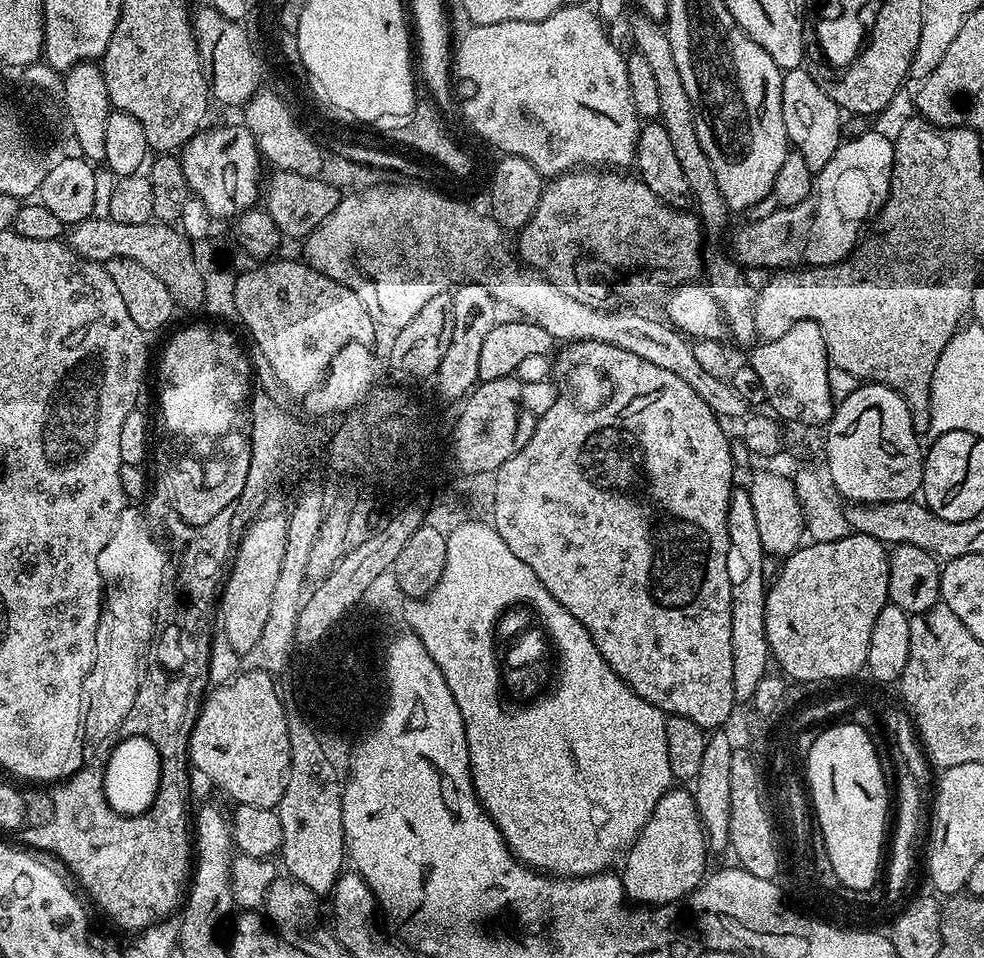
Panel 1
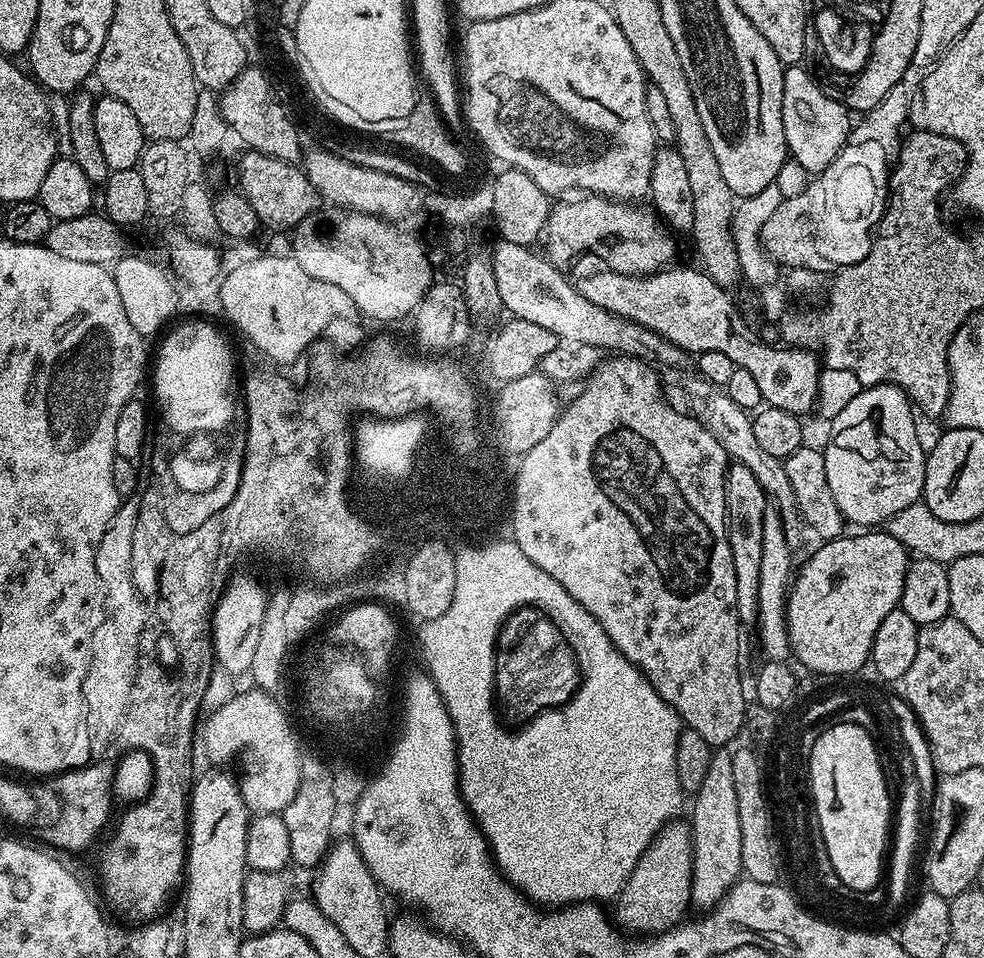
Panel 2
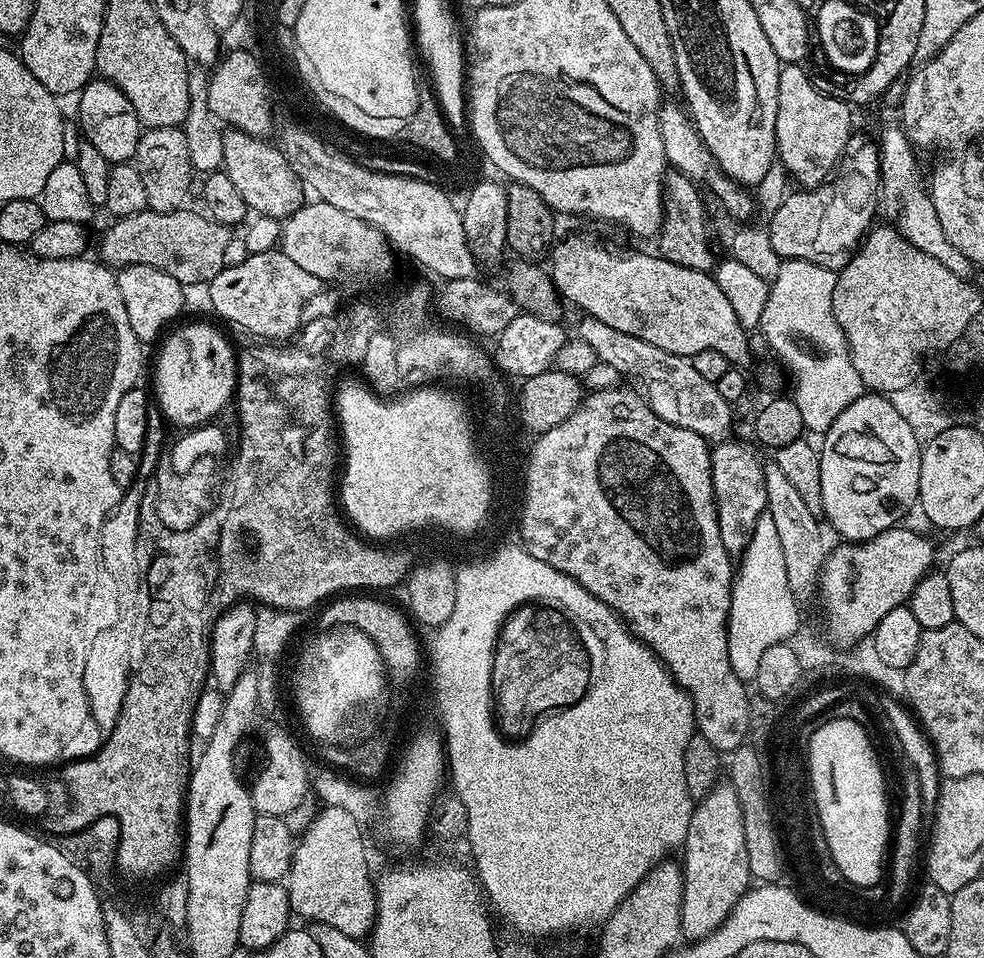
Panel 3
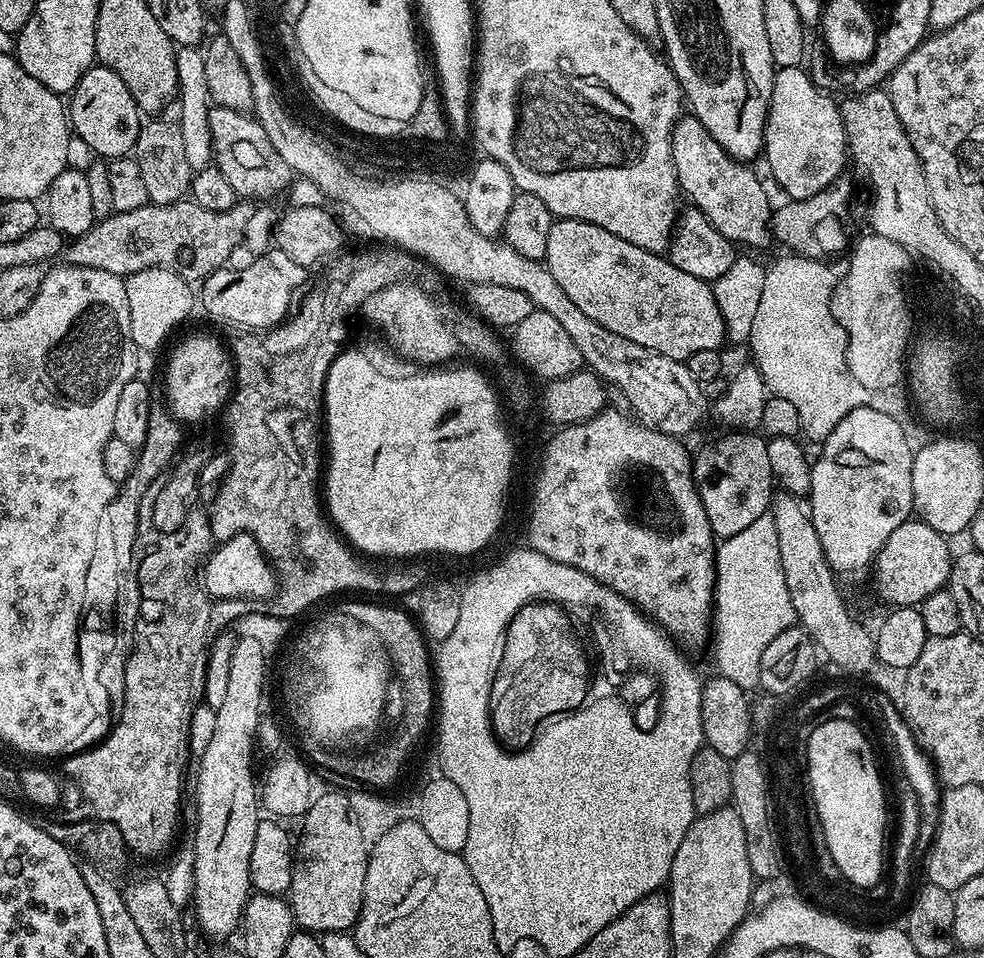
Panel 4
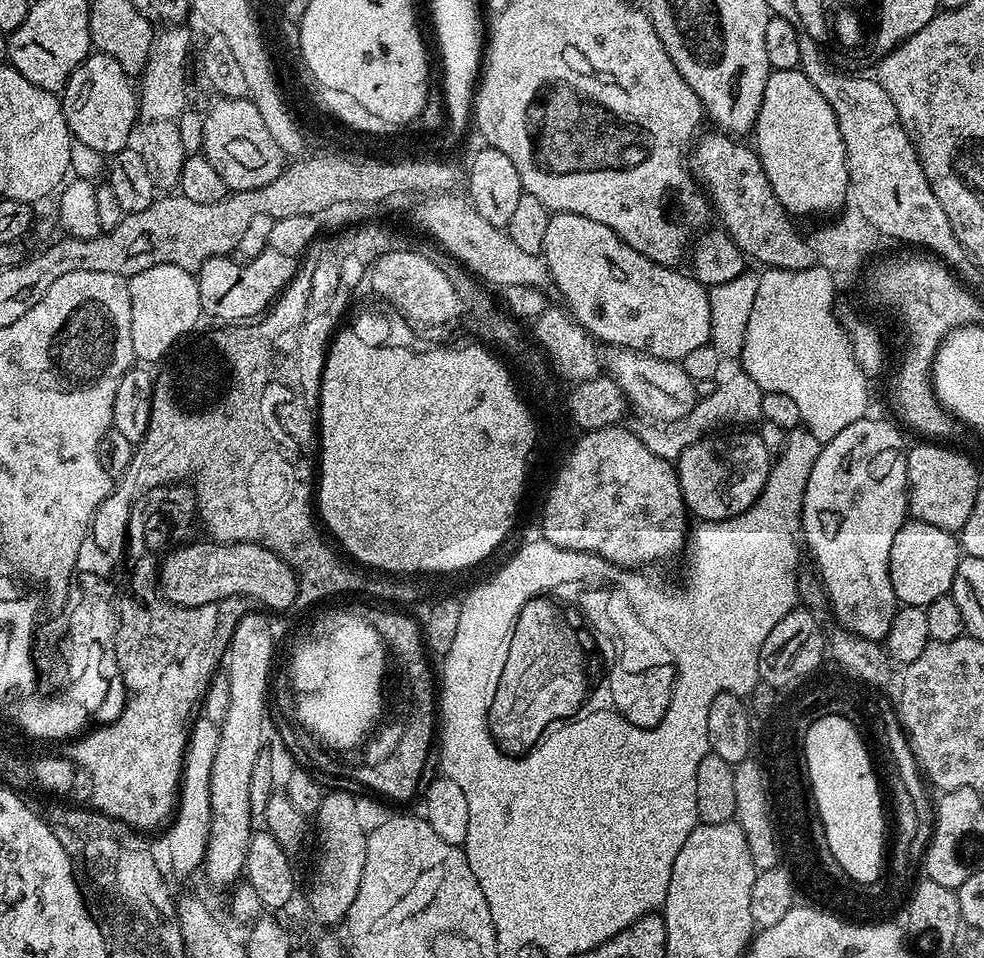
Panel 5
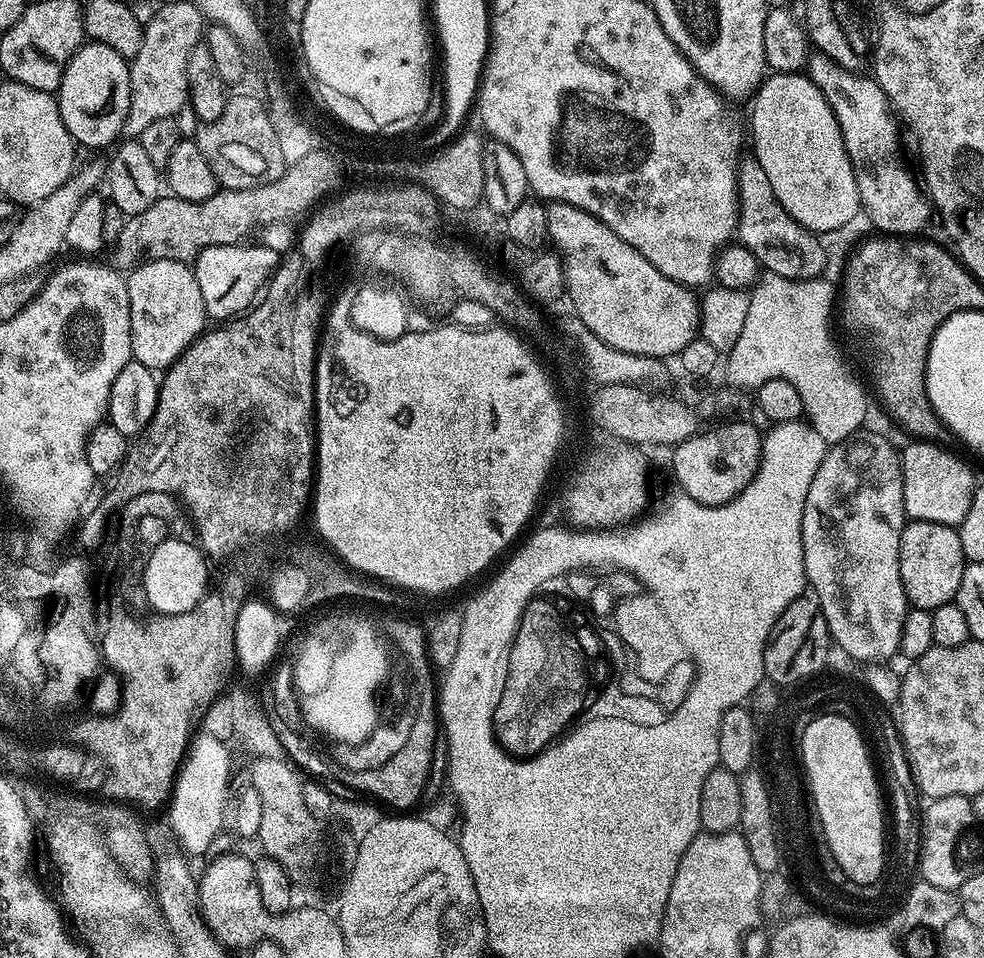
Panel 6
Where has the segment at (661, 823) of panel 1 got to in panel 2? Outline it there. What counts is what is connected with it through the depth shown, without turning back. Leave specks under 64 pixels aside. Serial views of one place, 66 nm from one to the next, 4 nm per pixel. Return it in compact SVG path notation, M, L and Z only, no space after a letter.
M677 818L672 823L665 824L663 830L652 837L650 846L642 854L642 858L638 858L638 866L634 866L630 878L624 883L623 892L615 901L615 919L620 919L619 923L633 933L664 932L673 924L679 923L686 914L686 908L691 905L692 830L682 821L683 819Z

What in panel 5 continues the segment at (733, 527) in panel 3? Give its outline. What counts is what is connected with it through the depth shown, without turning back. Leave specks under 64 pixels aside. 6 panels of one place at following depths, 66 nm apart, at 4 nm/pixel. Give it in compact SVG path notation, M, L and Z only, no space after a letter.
M734 430L703 437L688 446L676 461L677 476L687 511L699 521L737 517L757 501L769 478L772 454L754 430Z

